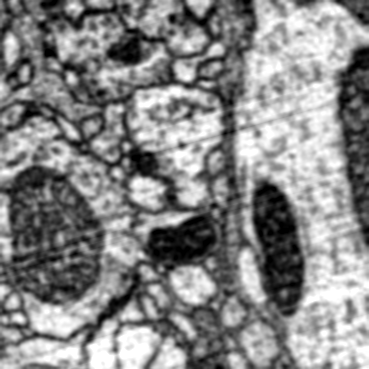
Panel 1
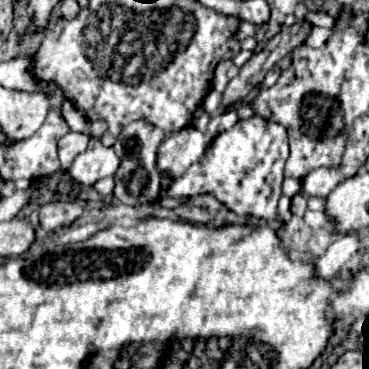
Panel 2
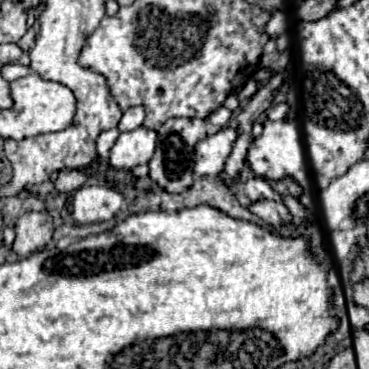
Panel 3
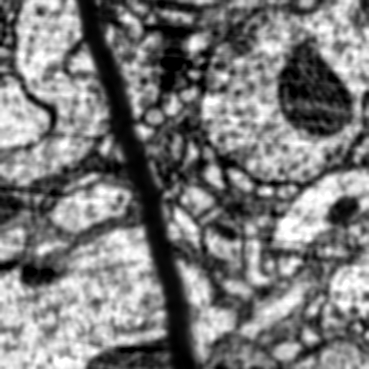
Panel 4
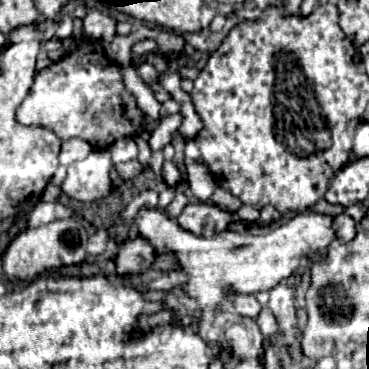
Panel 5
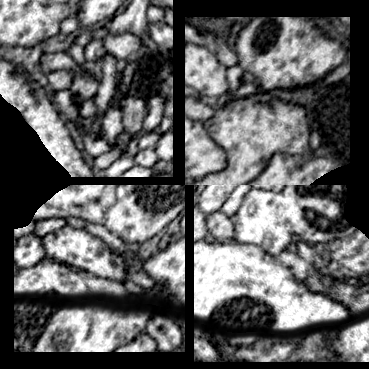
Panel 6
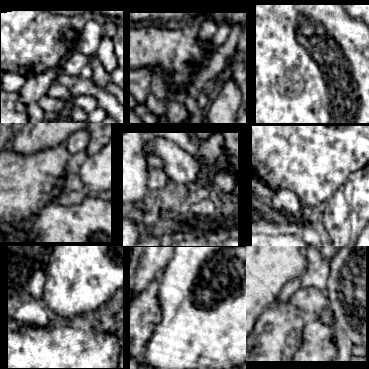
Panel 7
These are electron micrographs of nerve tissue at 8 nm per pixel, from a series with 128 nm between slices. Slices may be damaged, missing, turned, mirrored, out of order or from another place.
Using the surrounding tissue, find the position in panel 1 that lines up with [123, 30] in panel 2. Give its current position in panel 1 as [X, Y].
[47, 256]

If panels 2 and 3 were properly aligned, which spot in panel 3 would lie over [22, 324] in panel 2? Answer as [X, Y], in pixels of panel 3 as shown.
[59, 318]

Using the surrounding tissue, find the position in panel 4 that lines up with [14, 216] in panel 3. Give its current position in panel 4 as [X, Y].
[0, 227]

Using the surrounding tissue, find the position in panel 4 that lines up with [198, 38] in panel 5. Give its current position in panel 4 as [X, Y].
[200, 14]

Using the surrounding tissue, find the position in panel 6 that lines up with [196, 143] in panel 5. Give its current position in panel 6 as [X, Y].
[141, 340]

